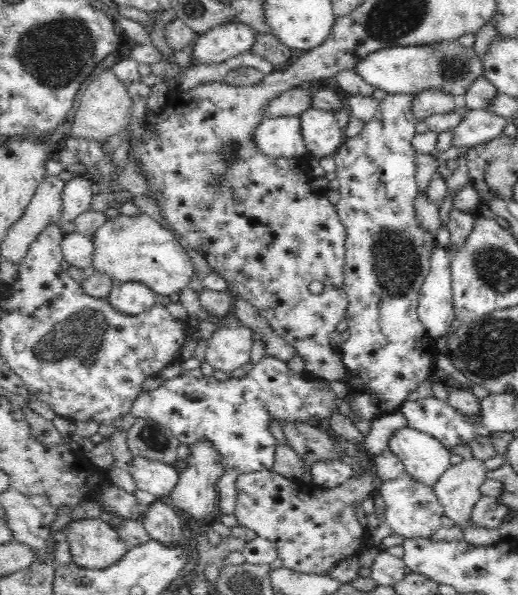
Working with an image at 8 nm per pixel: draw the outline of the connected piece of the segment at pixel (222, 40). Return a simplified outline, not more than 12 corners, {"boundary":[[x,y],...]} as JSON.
{"boundary":[[238,22],[196,36],[194,66],[252,50],[256,30]]}

